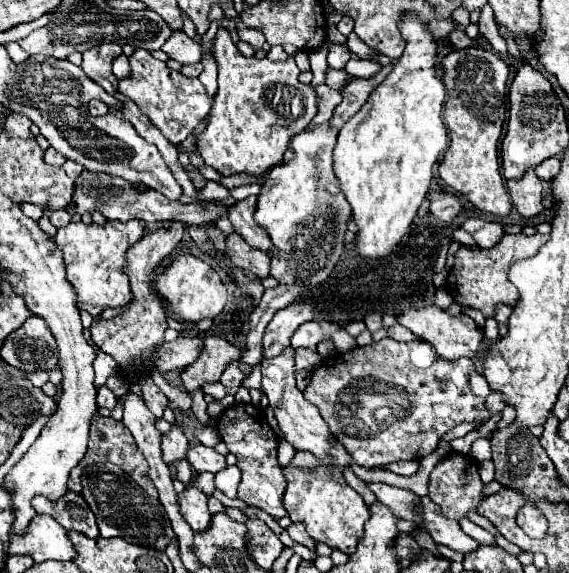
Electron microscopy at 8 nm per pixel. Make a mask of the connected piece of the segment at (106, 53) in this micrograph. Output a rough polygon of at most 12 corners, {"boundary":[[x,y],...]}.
{"boundary":[[105,43],[83,53],[81,69],[117,97],[111,61],[121,47]]}

